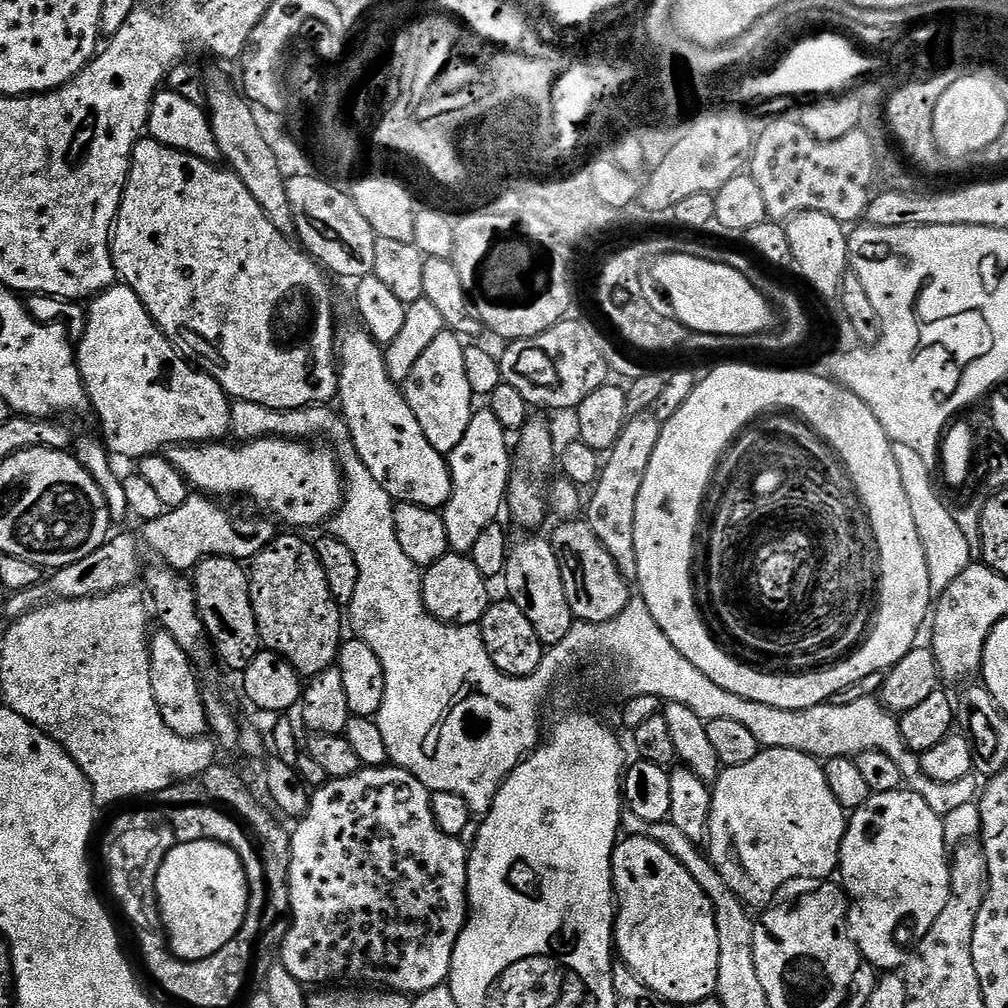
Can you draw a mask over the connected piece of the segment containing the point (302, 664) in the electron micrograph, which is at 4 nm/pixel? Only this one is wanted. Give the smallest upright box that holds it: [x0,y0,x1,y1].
[248,535,342,678]

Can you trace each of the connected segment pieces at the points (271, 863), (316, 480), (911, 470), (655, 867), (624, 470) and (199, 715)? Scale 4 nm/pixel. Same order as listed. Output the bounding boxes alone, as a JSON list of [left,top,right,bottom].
[[158,762,292,924],[166,438,345,530],[891,443,972,598],[612,835,718,1005],[586,411,662,582],[148,630,208,740]]

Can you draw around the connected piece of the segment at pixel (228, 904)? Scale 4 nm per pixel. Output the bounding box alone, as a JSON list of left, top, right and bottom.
[156,840,249,962]

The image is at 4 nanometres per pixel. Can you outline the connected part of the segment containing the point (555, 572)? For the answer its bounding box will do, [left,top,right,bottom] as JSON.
[502,534,574,646]

